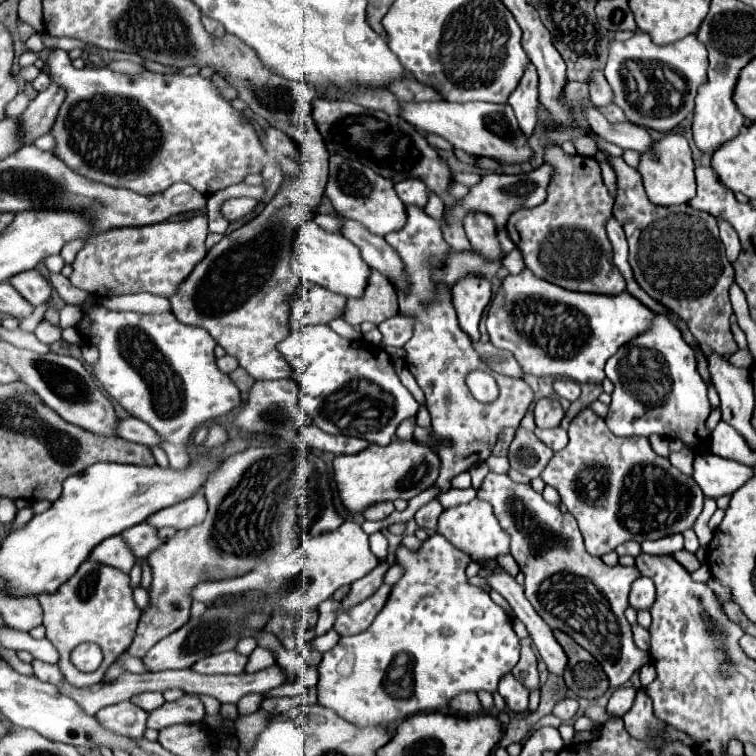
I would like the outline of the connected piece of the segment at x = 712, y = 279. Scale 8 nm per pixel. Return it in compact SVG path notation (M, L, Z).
M609 156L617 174L619 194L615 200L613 216L621 222L629 242L629 264L637 284L657 302L685 316L693 336L703 352L737 352L737 342L729 328L733 314L729 302L729 288L735 282L733 266L721 248L717 220L687 204L661 208L645 196L643 180L637 168L625 164L623 158Z

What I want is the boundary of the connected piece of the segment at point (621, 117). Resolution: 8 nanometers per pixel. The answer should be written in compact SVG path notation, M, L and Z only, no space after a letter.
M609 104L609 108L599 108L599 110L607 116L609 122L629 122L625 112L621 112L621 108L617 108L615 104Z

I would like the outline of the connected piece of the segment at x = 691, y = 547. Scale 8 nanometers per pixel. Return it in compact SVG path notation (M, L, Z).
M688 529L682 533L684 537L684 548L685 550L696 553L697 550L700 548L699 540L697 535L695 534L694 530Z

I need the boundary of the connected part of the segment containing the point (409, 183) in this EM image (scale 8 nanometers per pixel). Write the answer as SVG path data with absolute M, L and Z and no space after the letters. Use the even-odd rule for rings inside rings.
M407 178L407 180L401 180L395 184L395 190L399 194L399 198L405 202L405 204L417 204L417 206L425 206L427 204L427 186L417 180L417 178Z

